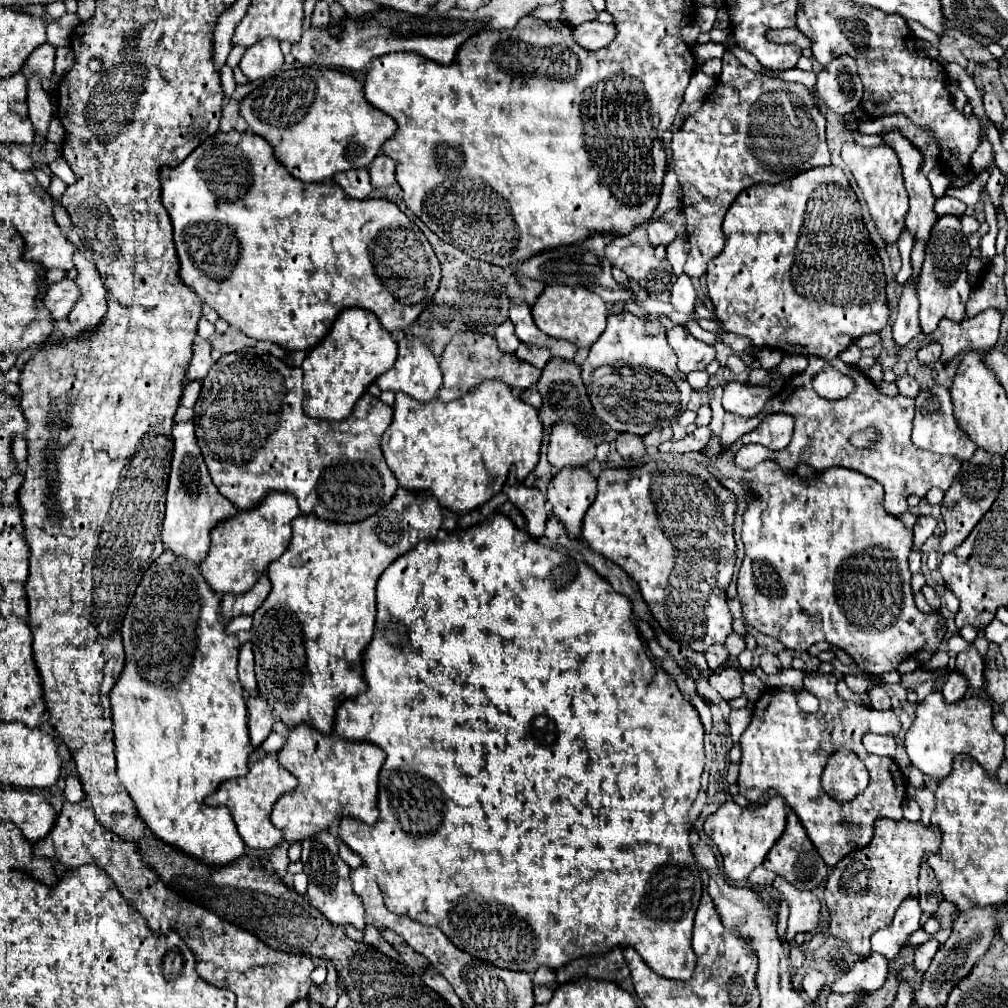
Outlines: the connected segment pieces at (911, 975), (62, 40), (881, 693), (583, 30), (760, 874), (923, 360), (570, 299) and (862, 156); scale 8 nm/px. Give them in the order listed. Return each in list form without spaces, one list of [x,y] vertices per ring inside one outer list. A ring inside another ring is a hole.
[[[906,966],[904,972],[900,974],[900,980],[908,980],[910,986],[916,990],[916,986],[920,986],[920,980],[922,980],[922,974],[914,970],[914,966]]]
[[[50,20],[48,22],[48,44],[52,44],[54,48],[68,46],[68,36],[70,36],[70,32],[60,28],[58,20]]]
[[[872,686],[868,690],[868,696],[870,696],[870,704],[876,710],[890,710],[890,696],[886,694],[886,690],[882,690],[878,686]]]
[[[590,20],[590,22],[582,22],[582,24],[574,26],[572,34],[574,34],[574,40],[582,48],[600,50],[600,48],[608,46],[614,40],[616,28],[614,28],[614,24],[602,24],[602,22]]]
[[[758,866],[758,868],[748,876],[748,882],[758,884],[760,888],[768,888],[768,886],[772,886],[774,878],[776,878],[776,874],[772,874],[770,870],[766,870],[764,866]]]
[[[928,344],[928,346],[924,346],[924,348],[918,350],[918,360],[924,366],[936,362],[938,358],[940,358],[940,346],[938,344]]]
[[[546,286],[536,304],[532,306],[532,318],[536,326],[552,336],[572,342],[576,348],[590,348],[606,328],[608,308],[598,298],[598,294],[586,288],[568,288],[568,286]]]
[[[848,142],[842,148],[842,160],[850,168],[866,204],[868,204],[870,216],[872,216],[872,220],[876,224],[876,230],[880,232],[882,240],[886,244],[896,244],[900,234],[906,228],[904,218],[906,218],[906,212],[908,212],[908,194],[904,190],[904,182],[902,182],[896,152],[888,144],[866,148],[866,146],[858,146],[854,142]]]

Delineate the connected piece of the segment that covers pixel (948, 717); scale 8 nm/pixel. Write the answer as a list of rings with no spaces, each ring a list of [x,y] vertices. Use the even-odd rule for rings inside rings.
[[[932,692],[918,704],[916,720],[904,738],[904,748],[912,766],[934,780],[942,780],[952,772],[954,756],[968,754],[986,770],[986,774],[996,776],[1004,762],[1004,736],[992,726],[992,714],[992,706],[982,698],[964,698],[948,704],[940,692]]]

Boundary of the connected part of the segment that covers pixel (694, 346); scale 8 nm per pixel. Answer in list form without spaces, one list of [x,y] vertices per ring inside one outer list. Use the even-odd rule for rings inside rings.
[[[660,316],[660,322],[666,326],[666,336],[678,356],[678,368],[682,374],[688,374],[692,370],[706,370],[706,366],[716,358],[714,346],[696,340],[680,324],[674,324],[664,316]]]

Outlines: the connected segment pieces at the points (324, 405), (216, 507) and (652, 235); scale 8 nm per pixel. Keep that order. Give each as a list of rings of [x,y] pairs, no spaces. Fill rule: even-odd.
[[[348,308],[342,310],[340,316],[336,318],[332,330],[328,332],[328,336],[322,340],[320,346],[316,346],[314,350],[308,352],[302,370],[304,370],[304,412],[310,418],[318,418],[318,420],[328,420],[328,422],[338,422],[348,418],[348,414],[352,414],[354,404],[358,402],[358,398],[368,390],[368,386],[384,372],[388,372],[398,356],[398,346],[392,340],[390,332],[384,330],[378,322],[378,318],[364,310],[364,308]]]
[[[194,422],[176,424],[172,430],[172,440],[174,440],[174,458],[172,458],[170,478],[168,478],[168,498],[166,498],[166,518],[162,524],[162,544],[164,548],[172,550],[176,556],[200,564],[208,554],[210,530],[218,522],[232,518],[238,510],[234,508],[232,502],[228,502],[222,494],[218,494],[218,488],[212,484],[204,458],[196,444]]]
[[[656,222],[656,224],[648,224],[648,240],[650,244],[656,248],[660,244],[668,246],[670,242],[674,242],[676,238],[676,232],[672,230],[672,226],[668,224],[662,224],[662,222]]]

